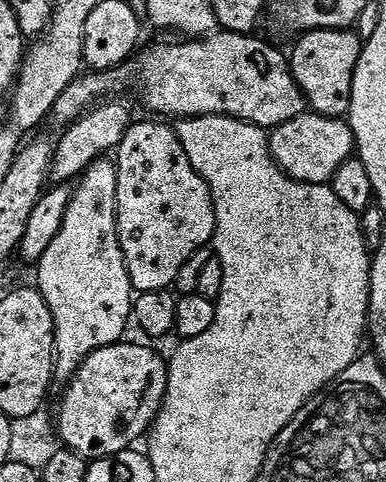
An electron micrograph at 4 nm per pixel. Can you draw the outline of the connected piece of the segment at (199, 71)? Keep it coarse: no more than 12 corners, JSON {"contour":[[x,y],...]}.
{"contour":[[216,30],[80,74],[70,125],[132,83],[156,116],[264,129],[308,110],[286,54]]}

